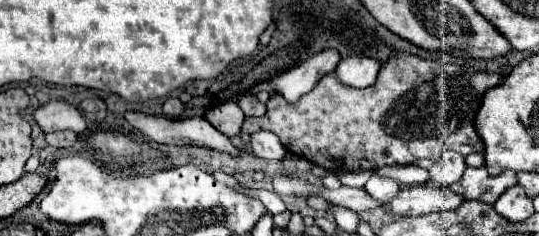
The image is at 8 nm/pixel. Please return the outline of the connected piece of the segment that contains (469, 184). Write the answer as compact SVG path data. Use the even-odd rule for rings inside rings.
M482 166L482 168L466 168L464 176L450 188L456 194L464 196L464 200L478 200L478 202L494 204L496 198L514 184L516 184L516 172L506 170L500 176L490 176L486 168Z

